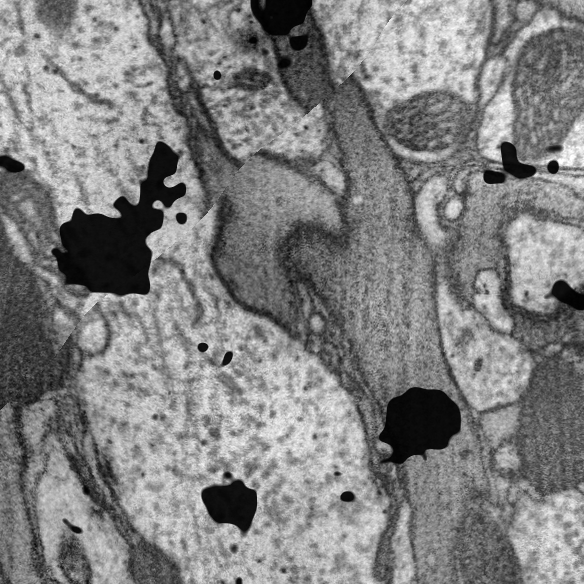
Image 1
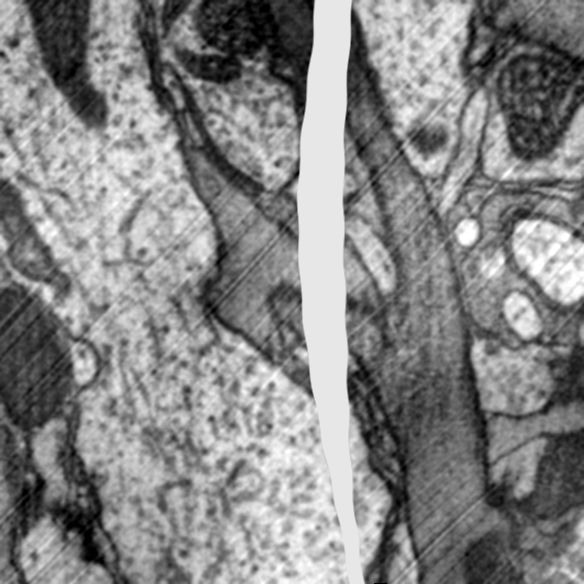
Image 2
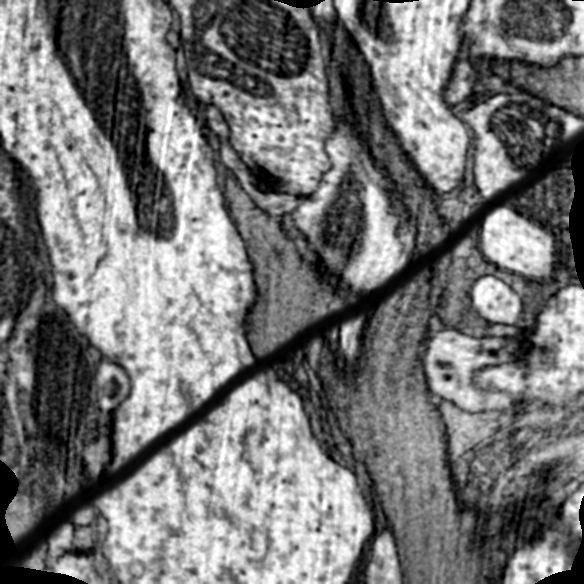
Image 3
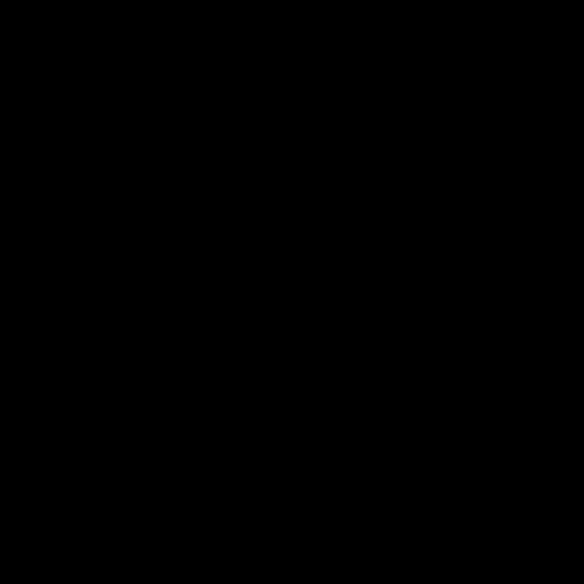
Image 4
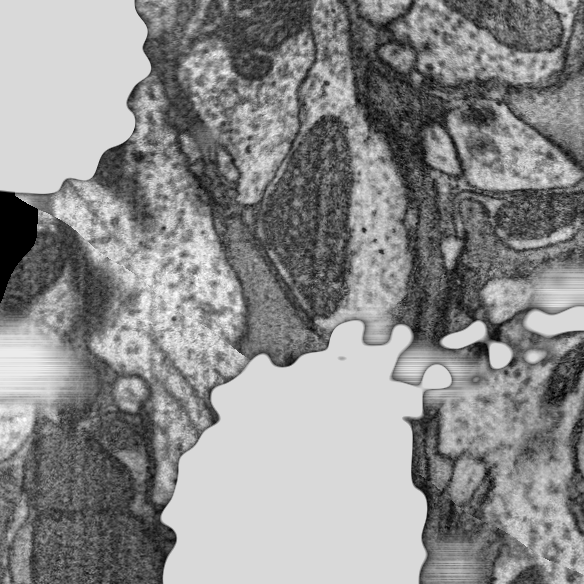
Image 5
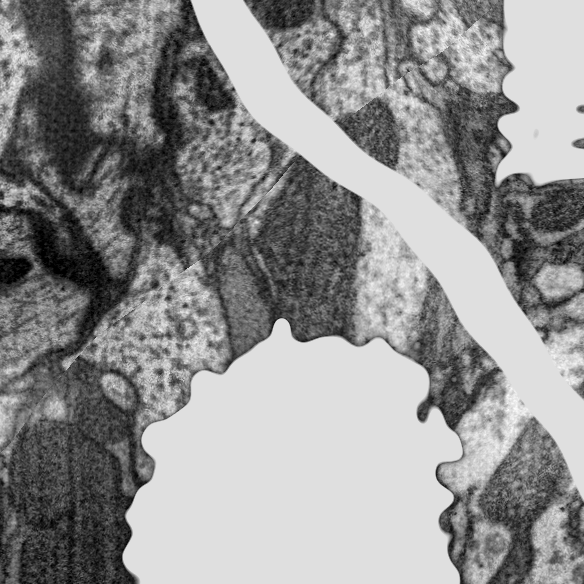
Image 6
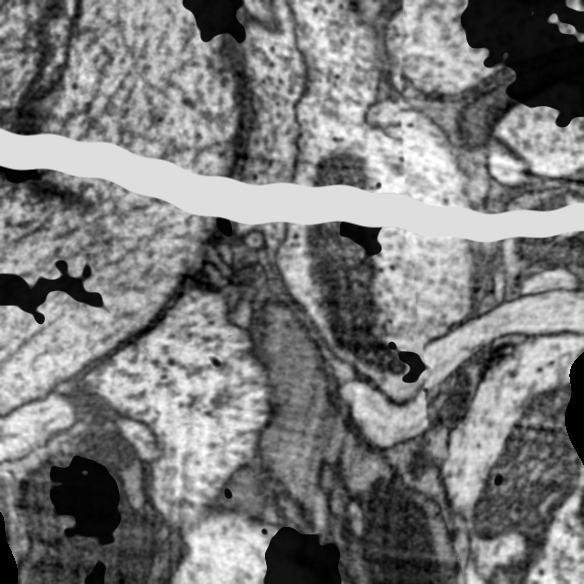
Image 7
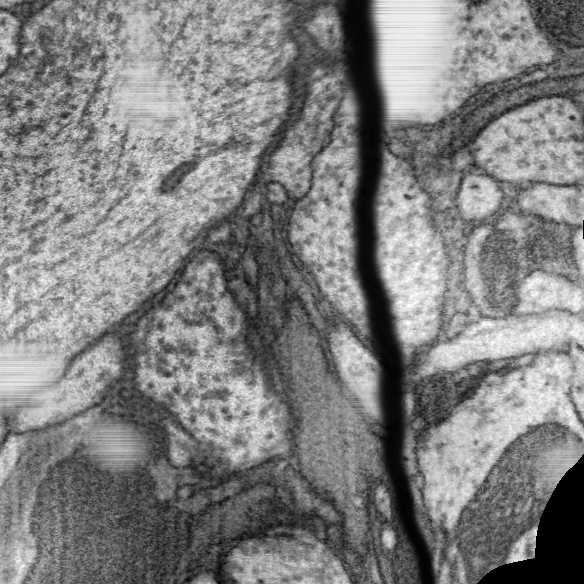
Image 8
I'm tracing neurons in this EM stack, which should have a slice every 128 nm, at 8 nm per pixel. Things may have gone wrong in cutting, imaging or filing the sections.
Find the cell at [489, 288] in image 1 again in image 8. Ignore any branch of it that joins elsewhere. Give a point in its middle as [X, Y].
[538, 293]

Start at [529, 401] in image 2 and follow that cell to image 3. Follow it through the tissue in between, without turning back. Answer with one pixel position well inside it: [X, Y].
[454, 357]

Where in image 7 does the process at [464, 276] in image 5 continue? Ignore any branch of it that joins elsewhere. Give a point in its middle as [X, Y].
[583, 253]

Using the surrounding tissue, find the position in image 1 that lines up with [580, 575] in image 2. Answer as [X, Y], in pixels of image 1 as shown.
[583, 566]

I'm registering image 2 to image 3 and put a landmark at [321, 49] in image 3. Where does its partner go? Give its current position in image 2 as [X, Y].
[293, 29]

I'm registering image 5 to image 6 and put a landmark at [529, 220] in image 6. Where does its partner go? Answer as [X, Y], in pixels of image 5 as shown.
[489, 232]

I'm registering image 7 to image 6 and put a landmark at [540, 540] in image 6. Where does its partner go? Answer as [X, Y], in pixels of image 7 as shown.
[552, 527]

